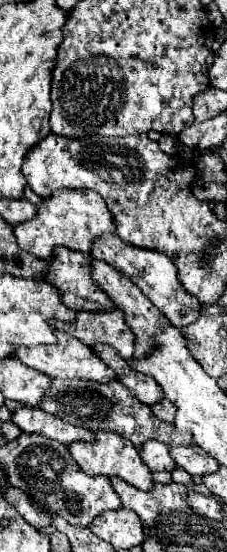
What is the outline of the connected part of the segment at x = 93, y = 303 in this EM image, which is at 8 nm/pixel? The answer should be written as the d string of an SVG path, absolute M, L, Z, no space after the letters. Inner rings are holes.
M66 246L58 248L58 258L50 262L46 282L62 290L62 300L74 310L114 310L114 302L92 280L92 254L82 254Z

